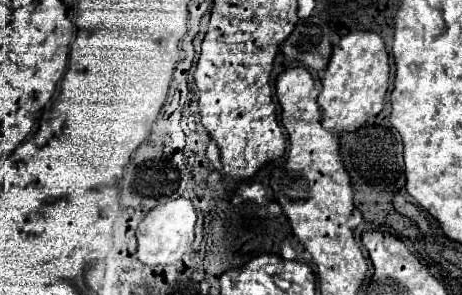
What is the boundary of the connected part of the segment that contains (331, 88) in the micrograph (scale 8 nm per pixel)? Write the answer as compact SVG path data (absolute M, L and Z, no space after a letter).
M352 31L344 35L338 45L334 45L328 67L320 79L322 91L318 95L318 105L322 109L322 125L332 133L362 127L368 115L378 115L382 111L388 79L390 61L382 37L374 31Z

